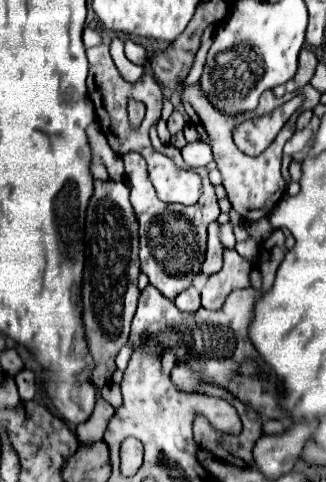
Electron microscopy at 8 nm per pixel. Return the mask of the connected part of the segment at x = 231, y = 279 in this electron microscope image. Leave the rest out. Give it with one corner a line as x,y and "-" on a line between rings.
224,250
224,266
220,272
212,274
206,282
206,286
202,288
202,308
208,308
208,310
216,310
216,308
222,308
226,296
238,288
248,288
250,286
250,274
252,270
252,264
246,262
236,250

